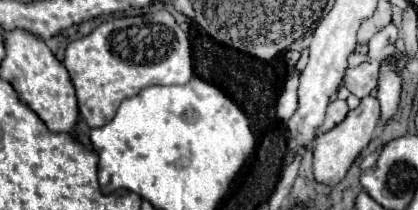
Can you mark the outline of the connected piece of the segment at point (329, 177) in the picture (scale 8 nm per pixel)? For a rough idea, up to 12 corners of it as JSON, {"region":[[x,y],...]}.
{"region":[[368,95],[314,139],[314,177],[344,179],[380,123]]}

